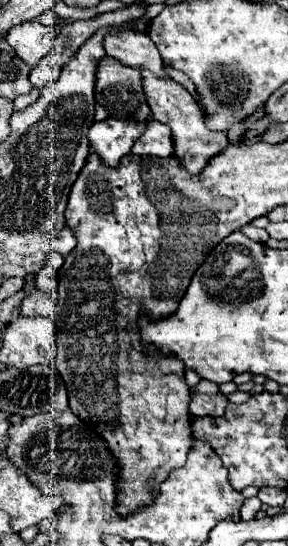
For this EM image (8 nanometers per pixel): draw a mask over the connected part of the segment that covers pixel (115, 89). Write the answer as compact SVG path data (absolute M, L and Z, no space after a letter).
M102 57L96 69L96 103L108 109L110 117L128 121L146 121L150 109L142 93L140 71L120 65L112 57Z

